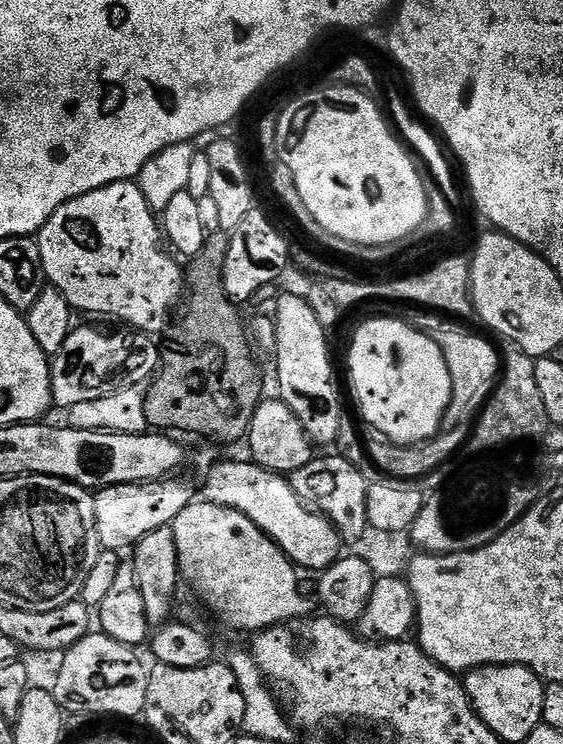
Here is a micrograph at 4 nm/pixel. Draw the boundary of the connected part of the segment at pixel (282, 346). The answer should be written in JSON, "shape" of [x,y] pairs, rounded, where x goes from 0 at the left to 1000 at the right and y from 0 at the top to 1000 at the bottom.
{"shape":[[[538,397],[501,399],[490,409],[487,429],[490,431],[487,477],[490,477],[490,516],[497,520],[496,536],[503,538],[508,546],[515,546],[515,551],[522,551],[522,562],[536,567],[556,598],[595,598],[600,578],[607,573],[607,560],[615,554],[613,550],[604,550],[604,522],[590,507],[590,478],[583,474],[584,448],[572,438],[572,433],[565,433],[565,426],[558,423],[558,417],[551,417],[547,405]]]}

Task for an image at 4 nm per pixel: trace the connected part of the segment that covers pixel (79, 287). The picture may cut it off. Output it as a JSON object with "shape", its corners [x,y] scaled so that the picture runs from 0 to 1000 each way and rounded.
{"shape":[[[233,242],[202,245],[195,250],[181,250],[160,261],[146,261],[139,266],[117,272],[78,300],[78,305],[67,313],[67,327],[71,329],[75,358],[78,359],[83,380],[91,386],[103,388],[117,401],[117,406],[128,410],[137,421],[172,419],[178,425],[201,425],[202,429],[215,430],[217,434],[229,435],[231,440],[243,441],[249,446],[286,445],[284,448],[290,448],[300,440],[302,421],[318,410],[330,391],[330,366],[321,356],[320,360],[313,356],[314,345],[288,327],[288,306],[281,300],[279,286],[270,284],[268,277],[259,272],[259,266],[252,266],[252,255],[247,246]]]}

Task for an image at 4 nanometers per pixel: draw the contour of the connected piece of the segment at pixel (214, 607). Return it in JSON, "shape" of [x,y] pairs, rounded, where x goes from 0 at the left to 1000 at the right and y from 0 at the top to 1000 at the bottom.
{"shape":[[[343,675],[316,691],[316,696],[302,706],[309,718],[309,728],[316,739],[320,773],[352,800],[362,812],[405,844],[421,844],[426,849],[453,852],[472,844],[494,844],[510,840],[512,833],[526,833],[531,828],[545,829],[547,812],[533,797],[529,765],[504,741],[487,730],[437,691],[423,685],[409,685],[401,680],[387,680],[368,675]]]}

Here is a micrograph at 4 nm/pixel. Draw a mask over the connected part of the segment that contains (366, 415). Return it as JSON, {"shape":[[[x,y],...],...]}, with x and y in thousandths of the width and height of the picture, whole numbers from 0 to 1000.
{"shape":[[[723,429],[650,431],[625,452],[618,505],[625,509],[625,532],[639,547],[638,563],[647,563],[663,582],[726,599],[783,585],[789,558],[806,543],[803,504],[785,470],[757,449],[730,441]]]}

